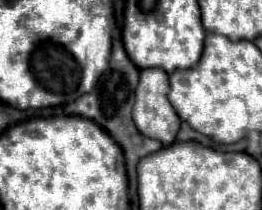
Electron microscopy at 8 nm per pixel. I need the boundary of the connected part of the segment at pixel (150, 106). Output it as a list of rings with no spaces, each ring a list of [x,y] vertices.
[[[143,69],[135,91],[133,121],[145,137],[173,143],[181,119],[171,107],[167,93],[169,93],[167,73],[163,73],[163,69]]]

